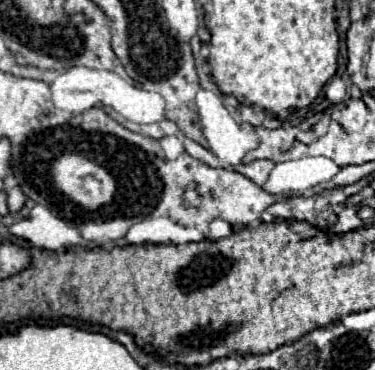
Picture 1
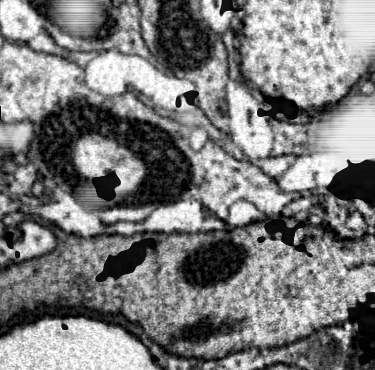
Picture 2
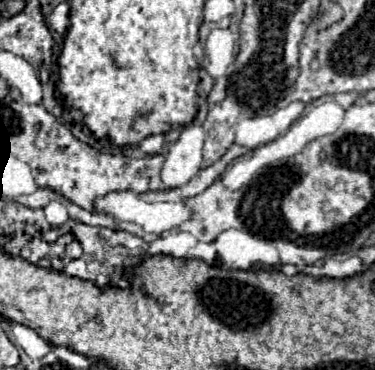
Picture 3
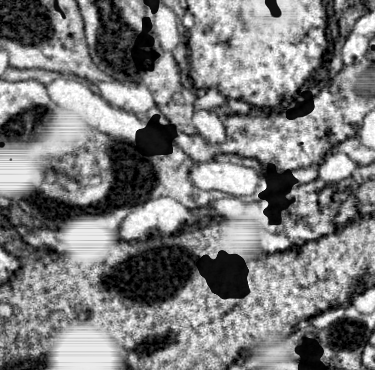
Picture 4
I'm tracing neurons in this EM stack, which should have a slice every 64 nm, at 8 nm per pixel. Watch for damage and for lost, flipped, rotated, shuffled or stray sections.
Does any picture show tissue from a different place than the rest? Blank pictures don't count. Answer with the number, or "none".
none

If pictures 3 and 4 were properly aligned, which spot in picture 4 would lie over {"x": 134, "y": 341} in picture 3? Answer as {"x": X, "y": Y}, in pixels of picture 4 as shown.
{"x": 268, "y": 301}

